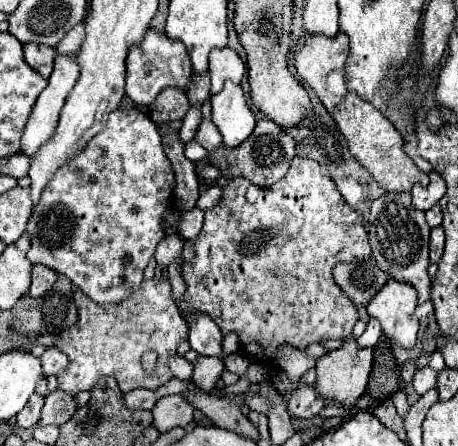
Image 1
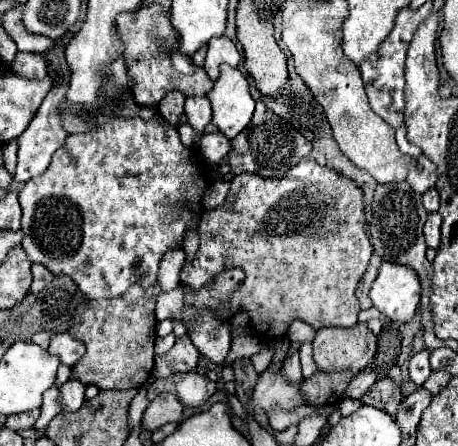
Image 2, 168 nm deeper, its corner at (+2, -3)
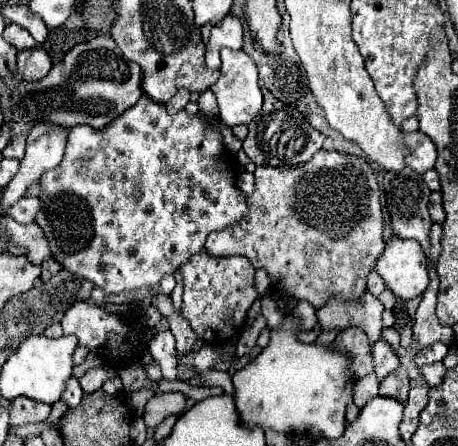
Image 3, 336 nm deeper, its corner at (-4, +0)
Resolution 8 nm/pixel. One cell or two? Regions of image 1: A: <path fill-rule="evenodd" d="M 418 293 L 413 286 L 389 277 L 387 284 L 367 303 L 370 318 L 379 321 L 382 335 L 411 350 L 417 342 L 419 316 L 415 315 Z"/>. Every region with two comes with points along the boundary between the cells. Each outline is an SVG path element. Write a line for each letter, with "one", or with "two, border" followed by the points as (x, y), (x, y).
A: one

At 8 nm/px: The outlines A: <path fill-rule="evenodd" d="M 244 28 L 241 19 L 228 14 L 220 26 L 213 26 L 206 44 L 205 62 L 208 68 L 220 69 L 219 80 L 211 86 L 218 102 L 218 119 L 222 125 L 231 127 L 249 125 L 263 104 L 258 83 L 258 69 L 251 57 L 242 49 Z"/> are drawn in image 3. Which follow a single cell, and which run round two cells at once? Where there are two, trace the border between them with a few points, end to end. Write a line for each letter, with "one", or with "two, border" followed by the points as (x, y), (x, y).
A: two, border (241, 49), (234, 50), (224, 47), (219, 52), (220, 69)

